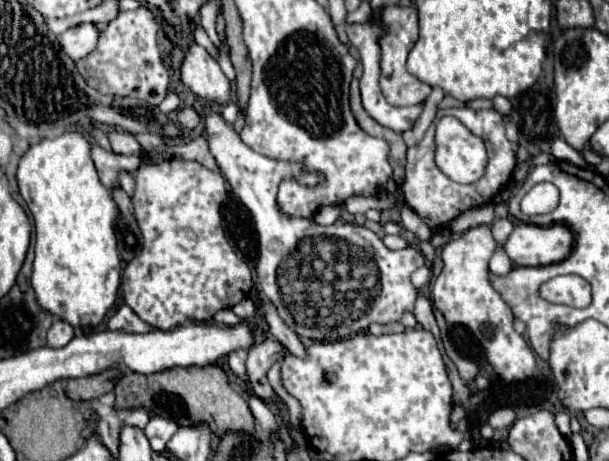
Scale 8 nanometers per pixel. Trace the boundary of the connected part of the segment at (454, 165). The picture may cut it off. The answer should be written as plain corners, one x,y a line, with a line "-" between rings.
445,116
439,120
435,142
435,162
451,180
459,184
473,184
483,176
487,166
485,144
457,118

